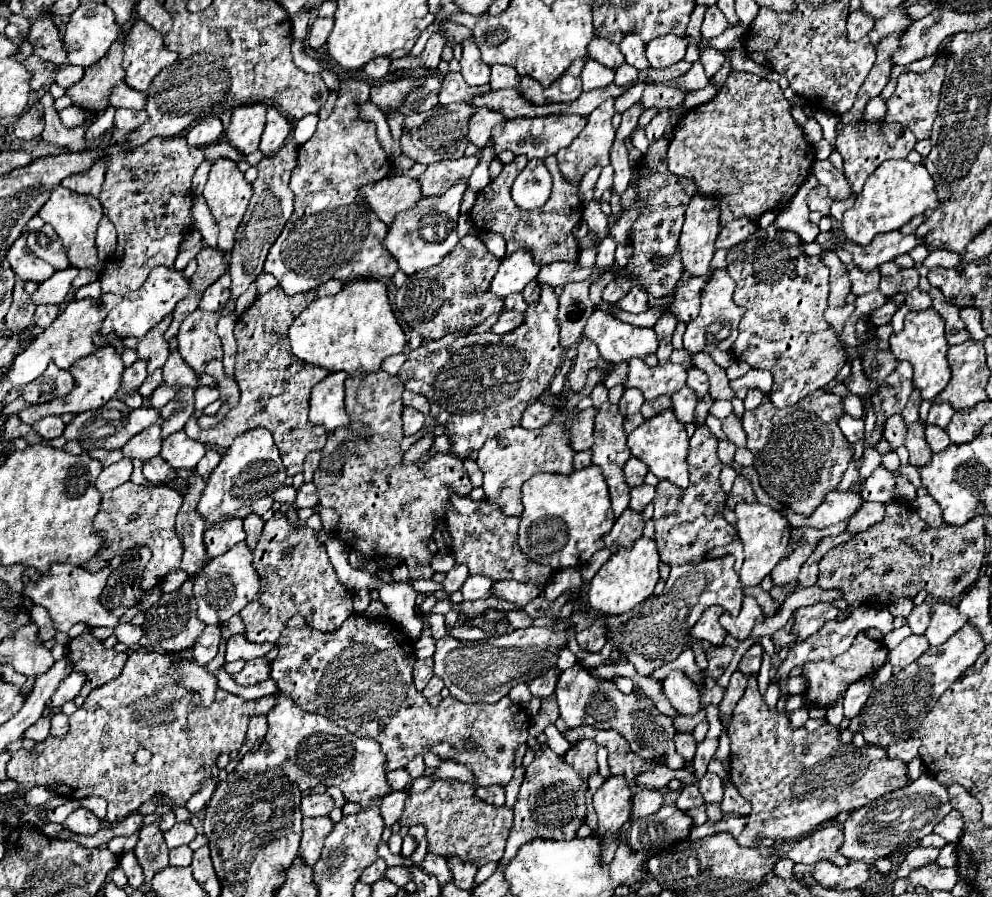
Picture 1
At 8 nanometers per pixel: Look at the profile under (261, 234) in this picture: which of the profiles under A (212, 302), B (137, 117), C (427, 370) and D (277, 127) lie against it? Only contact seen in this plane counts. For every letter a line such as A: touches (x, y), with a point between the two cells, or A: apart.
A: touches (230, 283)
B: apart
C: apart
D: touches (278, 149)

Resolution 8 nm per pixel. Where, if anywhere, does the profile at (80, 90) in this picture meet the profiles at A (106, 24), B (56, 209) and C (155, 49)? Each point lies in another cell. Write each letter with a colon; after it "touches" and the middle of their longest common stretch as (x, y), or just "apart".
A: touches (104, 54)
B: apart
C: touches (122, 59)

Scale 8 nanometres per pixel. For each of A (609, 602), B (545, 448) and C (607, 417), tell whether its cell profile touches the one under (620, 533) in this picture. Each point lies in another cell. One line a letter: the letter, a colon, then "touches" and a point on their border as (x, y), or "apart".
A: touches (627, 547)
B: apart
C: touches (622, 512)

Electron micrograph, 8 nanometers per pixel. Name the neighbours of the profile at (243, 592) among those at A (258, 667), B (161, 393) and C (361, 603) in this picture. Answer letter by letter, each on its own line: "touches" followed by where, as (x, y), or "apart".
A: apart
B: apart
C: apart

